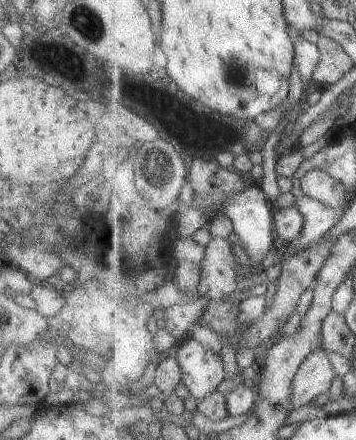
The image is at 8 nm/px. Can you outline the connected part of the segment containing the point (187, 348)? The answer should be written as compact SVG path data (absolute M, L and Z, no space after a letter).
M188 338L175 352L182 365L184 383L198 401L217 391L228 378L221 353L215 353L196 339Z

